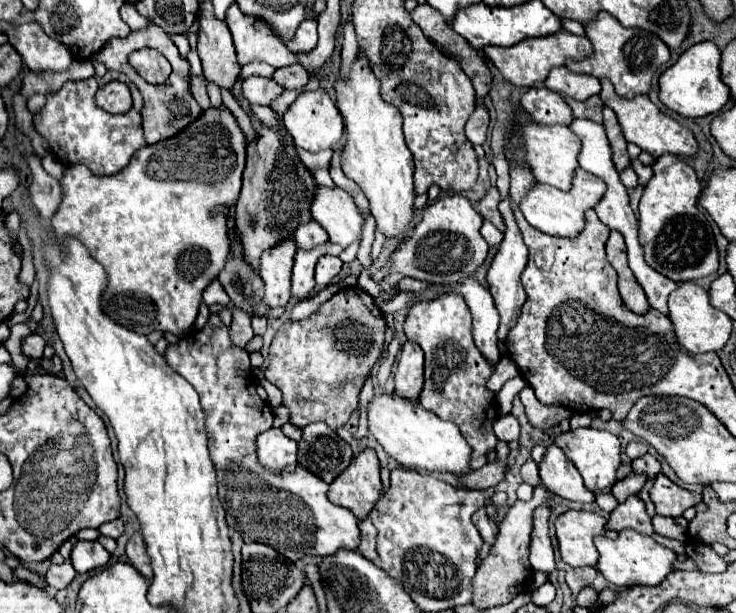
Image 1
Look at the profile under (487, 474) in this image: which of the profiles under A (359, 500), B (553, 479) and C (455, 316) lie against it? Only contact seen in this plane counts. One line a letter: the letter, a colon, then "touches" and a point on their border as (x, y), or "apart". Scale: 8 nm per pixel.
A: apart
B: apart
C: touches (480, 467)

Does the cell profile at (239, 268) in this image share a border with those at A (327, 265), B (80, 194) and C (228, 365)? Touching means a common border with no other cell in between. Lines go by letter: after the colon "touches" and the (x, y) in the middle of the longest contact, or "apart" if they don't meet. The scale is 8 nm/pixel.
A: apart
B: touches (226, 259)
C: apart

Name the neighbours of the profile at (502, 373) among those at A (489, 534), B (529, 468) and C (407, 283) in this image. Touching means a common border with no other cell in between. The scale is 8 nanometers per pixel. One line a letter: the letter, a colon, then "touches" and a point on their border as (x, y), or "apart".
A: apart
B: apart
C: apart

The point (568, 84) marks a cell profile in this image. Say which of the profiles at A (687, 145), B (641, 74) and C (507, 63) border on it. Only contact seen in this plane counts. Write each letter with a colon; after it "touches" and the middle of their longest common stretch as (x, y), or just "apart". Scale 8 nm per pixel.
A: touches (601, 86)
B: touches (581, 73)
C: touches (551, 70)

